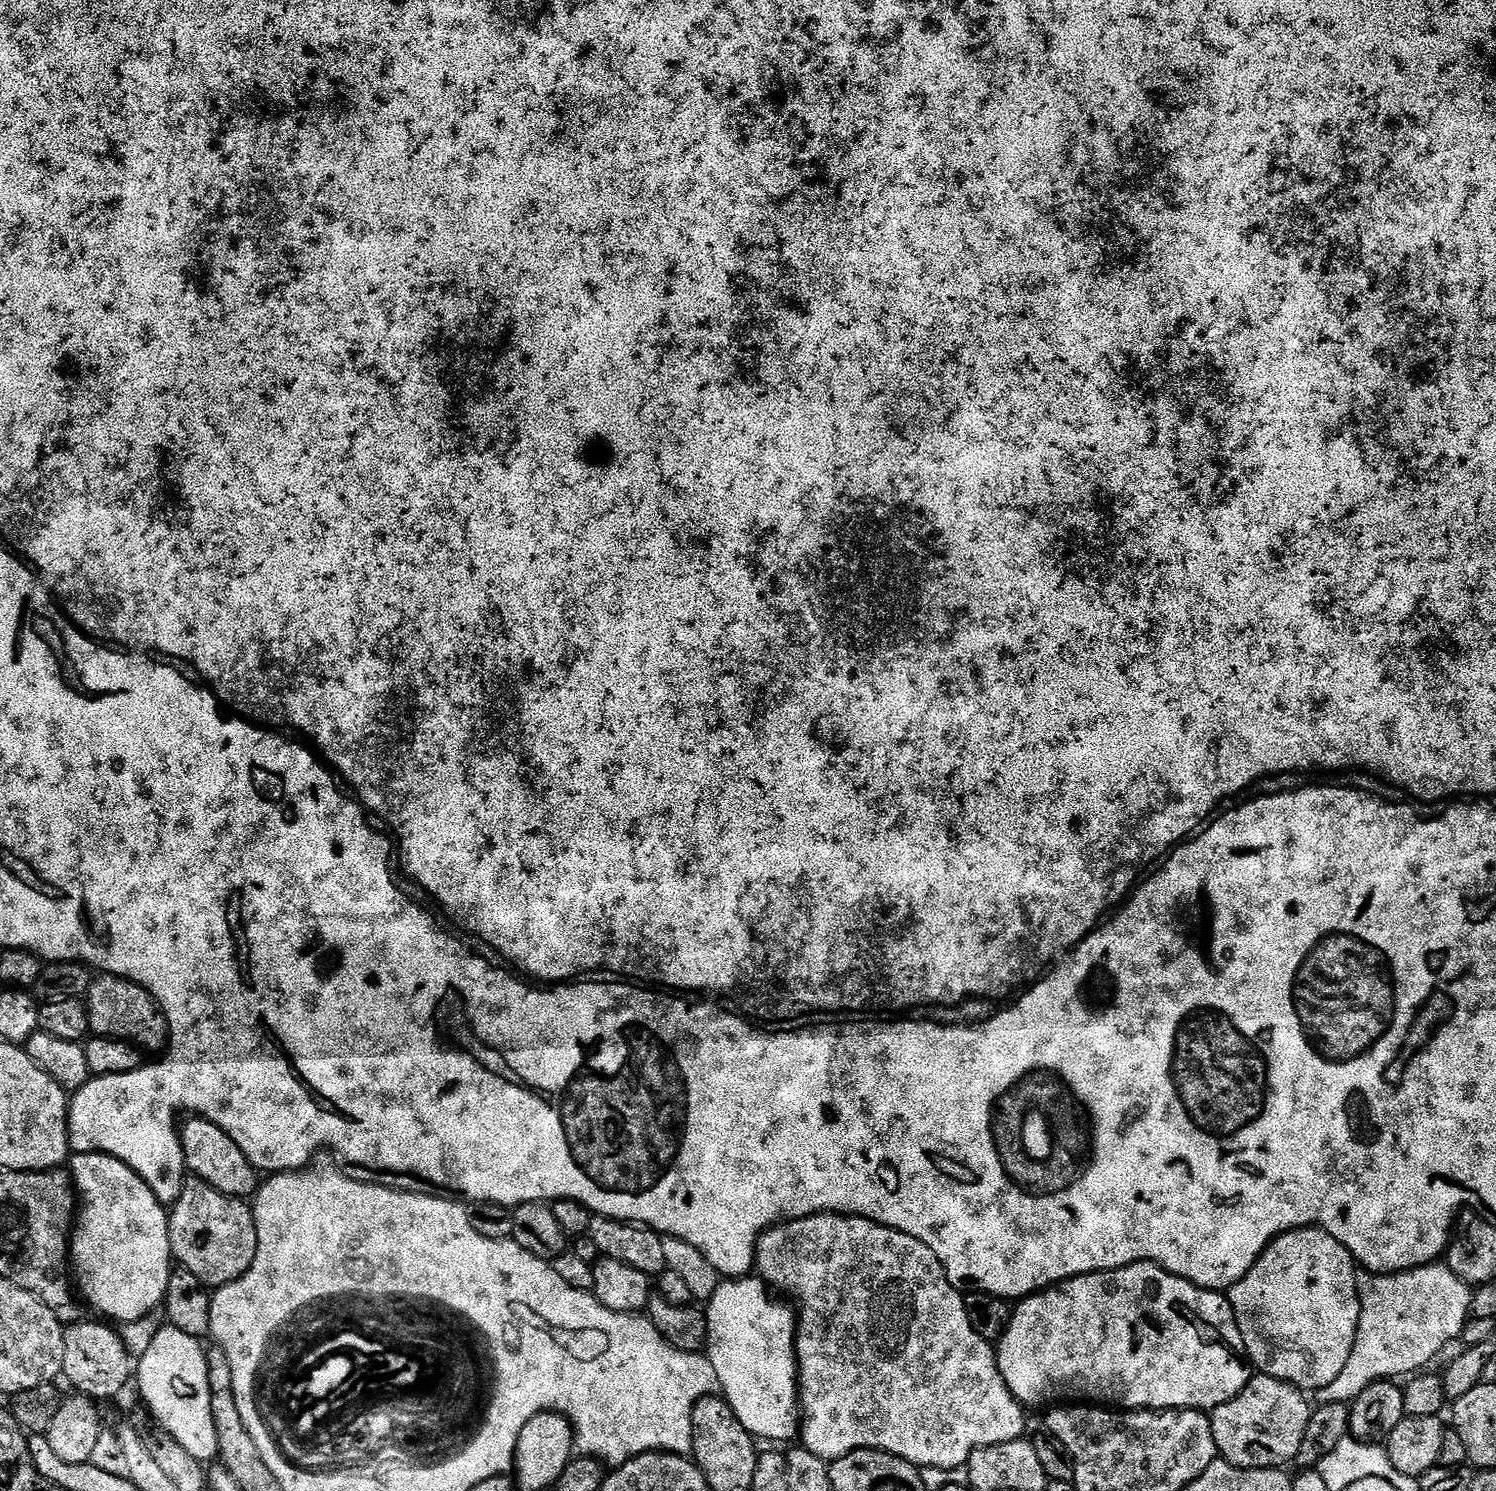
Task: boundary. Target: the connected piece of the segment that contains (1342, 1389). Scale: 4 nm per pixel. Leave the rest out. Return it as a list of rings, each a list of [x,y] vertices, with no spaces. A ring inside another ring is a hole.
[[[1447,1263],[1427,1264],[1409,1272],[1376,1274],[1371,1279],[1362,1292],[1360,1330],[1350,1362],[1330,1386],[1315,1389],[1317,1405],[1348,1404],[1374,1382],[1407,1377],[1427,1369],[1424,1367],[1451,1340],[1461,1339],[1464,1325],[1470,1319],[1473,1289],[1451,1272]]]

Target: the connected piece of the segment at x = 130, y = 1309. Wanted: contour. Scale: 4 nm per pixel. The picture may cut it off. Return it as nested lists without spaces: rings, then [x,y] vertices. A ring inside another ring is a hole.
[[[75,1153],[70,1168],[79,1200],[70,1245],[79,1293],[81,1290],[98,1311],[122,1324],[155,1313],[165,1301],[174,1271],[165,1205],[137,1172],[113,1156]]]

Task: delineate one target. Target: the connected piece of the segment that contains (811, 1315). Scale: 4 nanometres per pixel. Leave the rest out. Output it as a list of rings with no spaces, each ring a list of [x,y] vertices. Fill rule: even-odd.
[[[819,1212],[806,1218],[785,1220],[783,1224],[775,1224],[761,1236],[759,1243],[756,1244],[756,1252],[759,1275],[785,1297],[793,1296],[788,1298],[794,1301],[798,1309],[796,1362],[800,1377],[802,1444],[814,1454],[818,1454],[818,1458],[831,1462],[854,1450],[876,1448],[880,1452],[901,1456],[903,1460],[909,1460],[911,1464],[920,1468],[964,1468],[976,1449],[1019,1440],[1025,1435],[1026,1408],[1017,1399],[1016,1393],[1010,1389],[1003,1373],[1000,1372],[997,1349],[989,1341],[984,1340],[982,1334],[978,1334],[978,1330],[972,1324],[972,1314],[966,1300],[964,1304],[965,1293],[948,1281],[944,1264],[938,1258],[938,1254],[934,1254],[934,1250],[926,1246],[926,1242],[868,1220],[864,1216]]]

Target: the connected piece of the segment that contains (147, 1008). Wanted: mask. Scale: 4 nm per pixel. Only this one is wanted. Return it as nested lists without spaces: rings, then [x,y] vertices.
[[[101,975],[93,979],[86,997],[90,1029],[95,1035],[128,1040],[141,1050],[163,1049],[169,1043],[168,1018],[148,989],[122,976]]]

